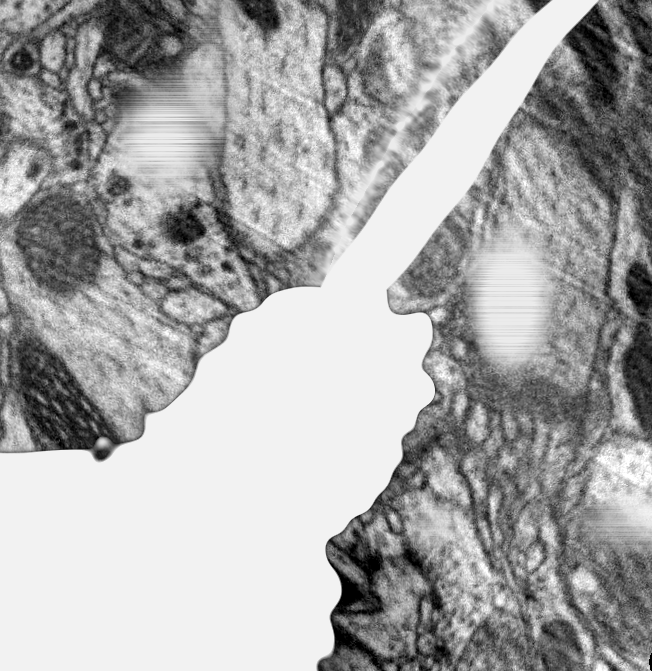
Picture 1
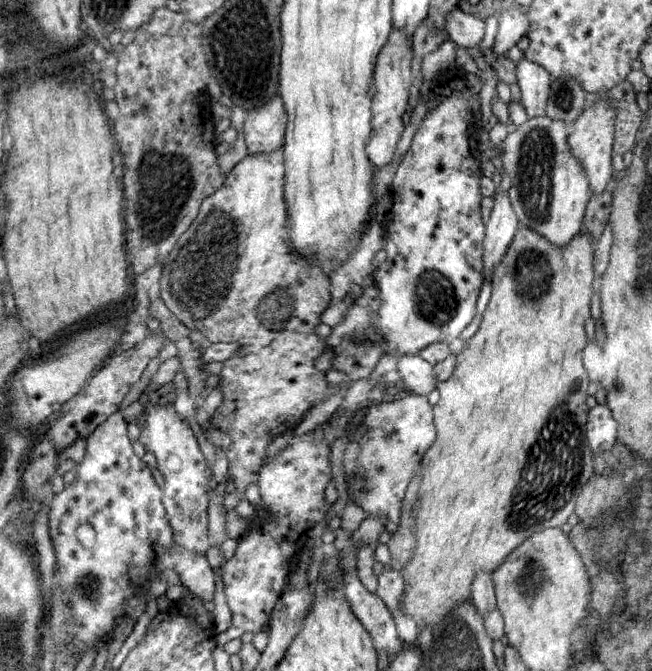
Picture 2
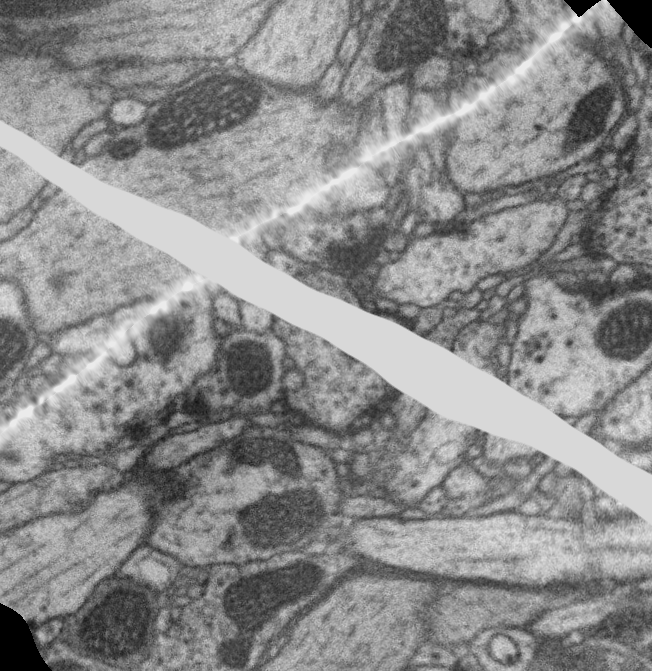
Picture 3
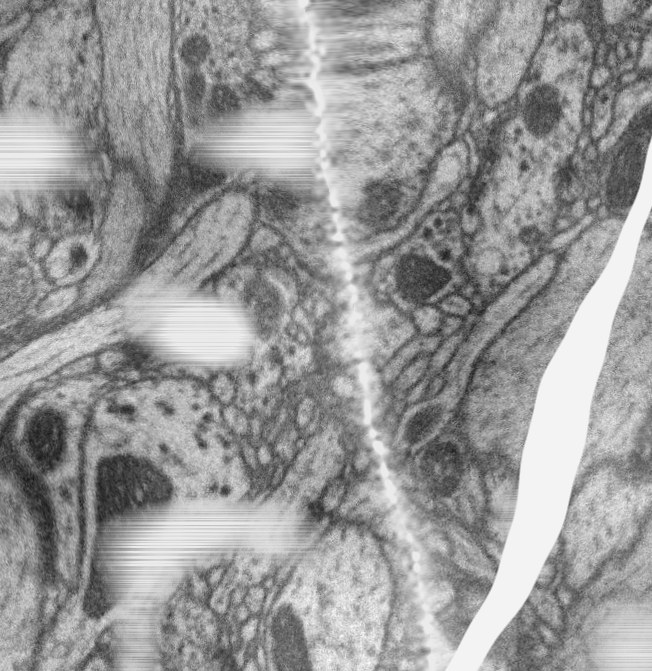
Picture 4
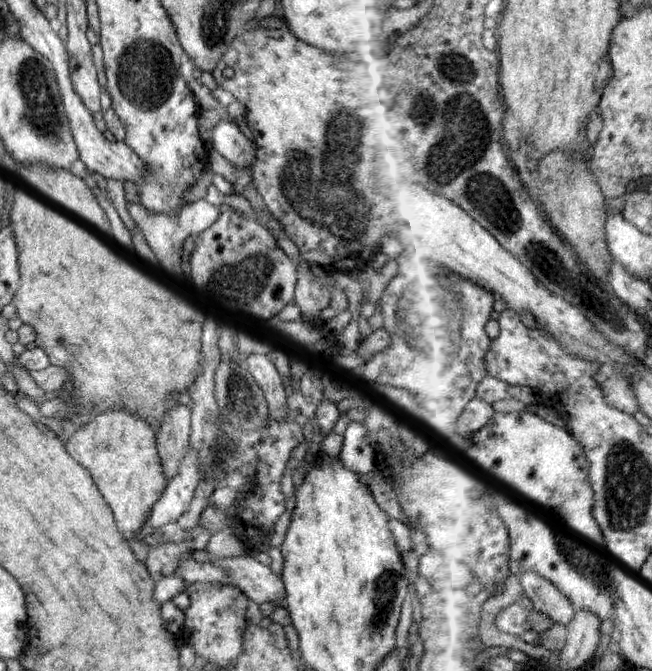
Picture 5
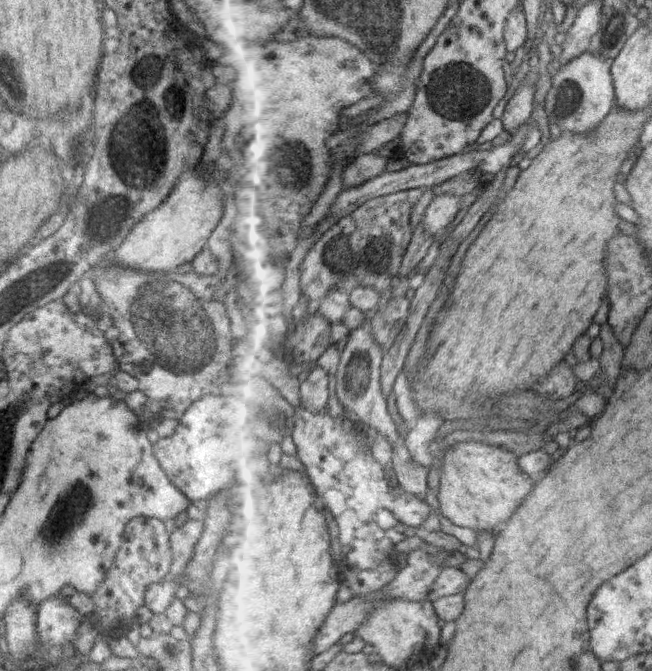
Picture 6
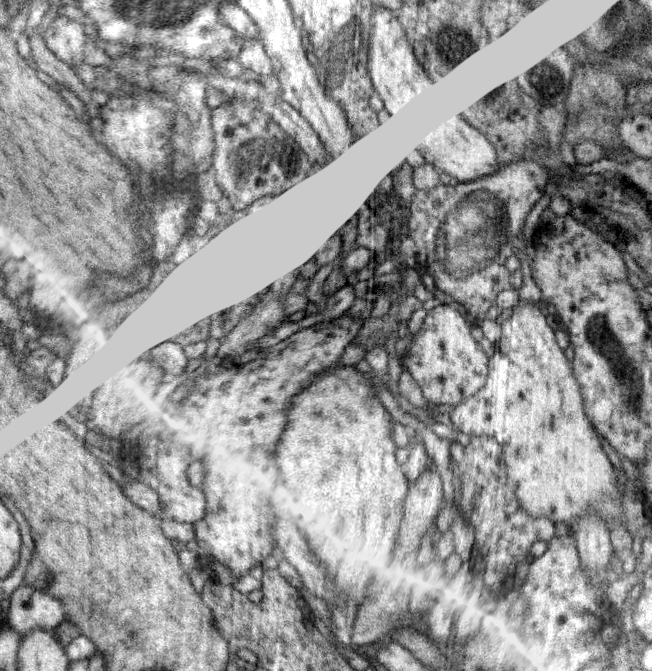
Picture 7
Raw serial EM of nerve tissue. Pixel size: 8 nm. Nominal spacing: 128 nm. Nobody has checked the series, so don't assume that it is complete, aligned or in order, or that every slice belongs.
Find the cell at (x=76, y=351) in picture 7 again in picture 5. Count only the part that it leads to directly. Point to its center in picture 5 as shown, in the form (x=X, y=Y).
(x=117, y=448)

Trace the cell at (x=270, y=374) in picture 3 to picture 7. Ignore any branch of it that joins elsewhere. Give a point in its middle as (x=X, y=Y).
(x=253, y=159)

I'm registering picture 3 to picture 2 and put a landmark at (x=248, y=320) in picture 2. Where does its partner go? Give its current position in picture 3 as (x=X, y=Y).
(x=303, y=456)

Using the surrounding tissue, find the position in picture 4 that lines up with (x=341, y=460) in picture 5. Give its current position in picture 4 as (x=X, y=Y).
(x=344, y=491)

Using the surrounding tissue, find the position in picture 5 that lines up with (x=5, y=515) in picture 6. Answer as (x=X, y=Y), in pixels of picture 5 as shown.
(x=595, y=531)

